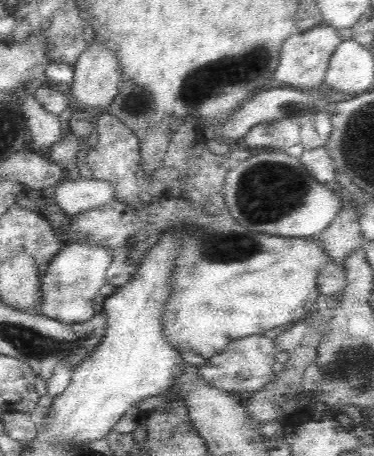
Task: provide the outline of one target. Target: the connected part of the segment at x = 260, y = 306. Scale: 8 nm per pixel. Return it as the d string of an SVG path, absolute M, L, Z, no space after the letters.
M166 198L156 200L145 206L135 207L113 200L103 206L83 210L69 217L69 234L71 242L91 244L109 248L112 264L106 273L107 290L117 290L137 276L137 270L145 256L157 248L165 236L174 236L180 242L180 250L169 281L170 296L164 309L163 333L169 345L179 352L194 352L204 359L225 352L231 340L256 334L274 334L276 328L288 322L296 323L313 313L313 306L320 297L317 288L317 276L321 268L330 261L317 237L281 238L261 232L251 231L241 226L227 210L208 212L208 207L201 203L183 198Z

